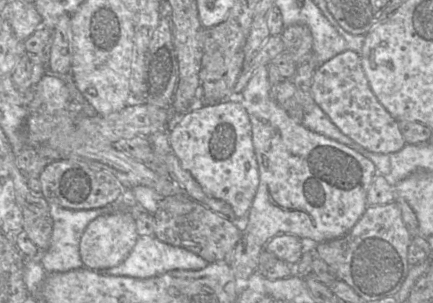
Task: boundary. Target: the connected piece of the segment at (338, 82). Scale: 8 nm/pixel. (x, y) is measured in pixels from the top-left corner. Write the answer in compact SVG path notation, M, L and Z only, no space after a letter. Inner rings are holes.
M347 49L318 66L311 89L315 103L338 129L365 149L374 153L392 154L406 145L397 120L372 92L356 52Z

